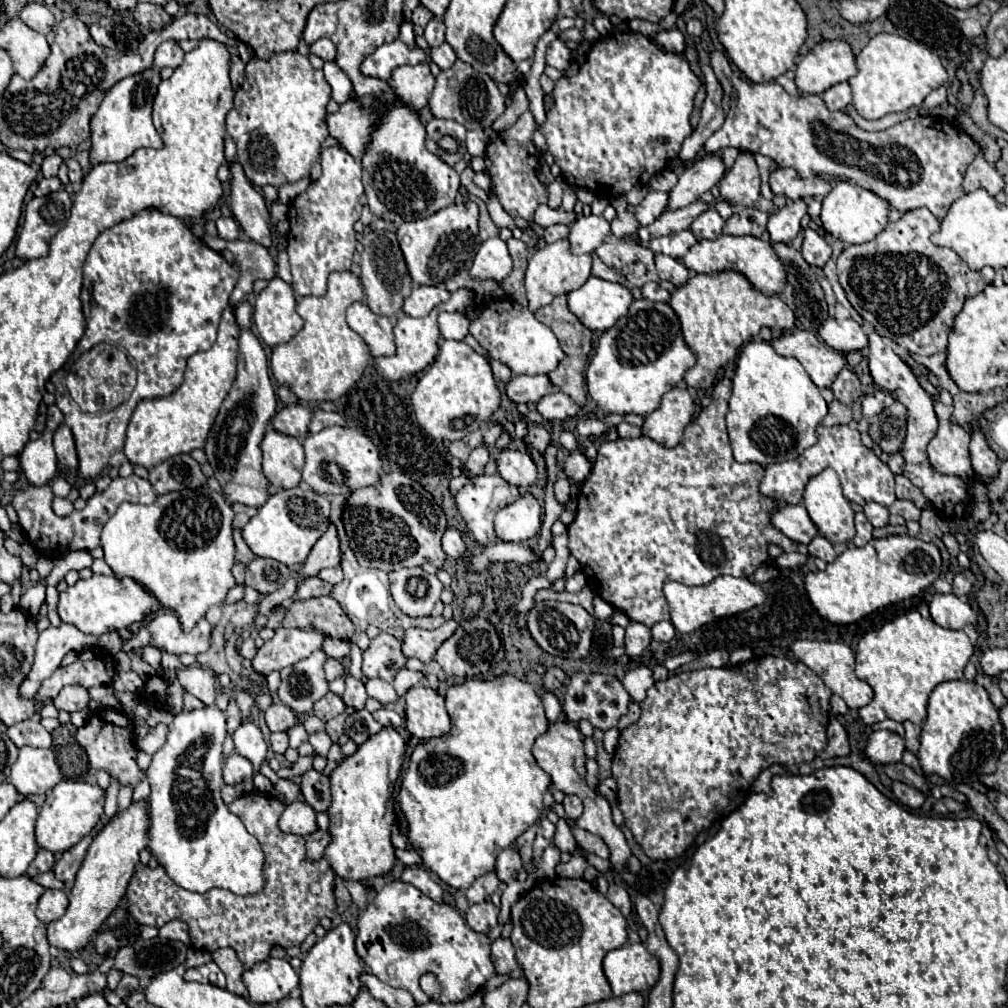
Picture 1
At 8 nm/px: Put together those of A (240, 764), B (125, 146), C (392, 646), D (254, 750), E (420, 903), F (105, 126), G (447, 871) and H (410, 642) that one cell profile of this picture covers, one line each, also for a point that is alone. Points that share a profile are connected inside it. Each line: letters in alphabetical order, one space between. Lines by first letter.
A
B F
C
D
E
G
H

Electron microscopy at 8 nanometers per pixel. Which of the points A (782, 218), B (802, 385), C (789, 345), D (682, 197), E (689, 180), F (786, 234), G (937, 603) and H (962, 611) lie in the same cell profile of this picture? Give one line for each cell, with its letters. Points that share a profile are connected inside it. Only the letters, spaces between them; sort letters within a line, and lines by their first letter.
A F
B
C
D E
G H

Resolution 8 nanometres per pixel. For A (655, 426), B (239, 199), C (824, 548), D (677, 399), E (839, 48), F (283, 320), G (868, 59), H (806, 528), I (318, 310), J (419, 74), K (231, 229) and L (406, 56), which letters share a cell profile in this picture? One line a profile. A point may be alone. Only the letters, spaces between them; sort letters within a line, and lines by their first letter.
A D
B
C
E
F
G
H
I
J
K
L

